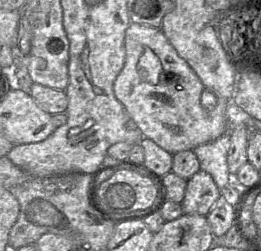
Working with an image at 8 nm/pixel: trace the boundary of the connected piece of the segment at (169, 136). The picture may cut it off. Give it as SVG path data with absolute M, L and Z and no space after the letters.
M130 23L125 32L125 50L125 64L114 82L113 90L144 138L152 140L163 150L176 154L184 150L194 150L228 131L226 109L229 101L218 91L203 85L160 28Z

